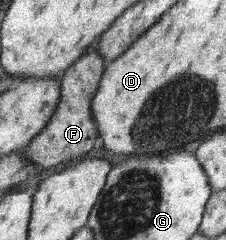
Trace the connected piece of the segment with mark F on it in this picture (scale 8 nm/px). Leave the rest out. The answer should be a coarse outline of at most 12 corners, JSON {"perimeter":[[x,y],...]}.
{"perimeter":[[89,53],[61,77],[52,120],[26,150],[40,169],[99,148],[92,101],[106,63]]}

